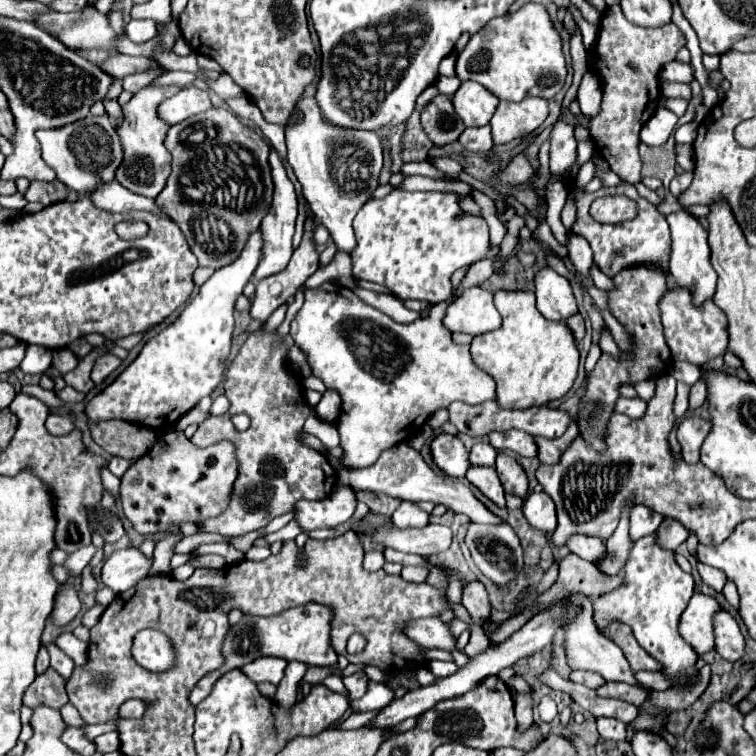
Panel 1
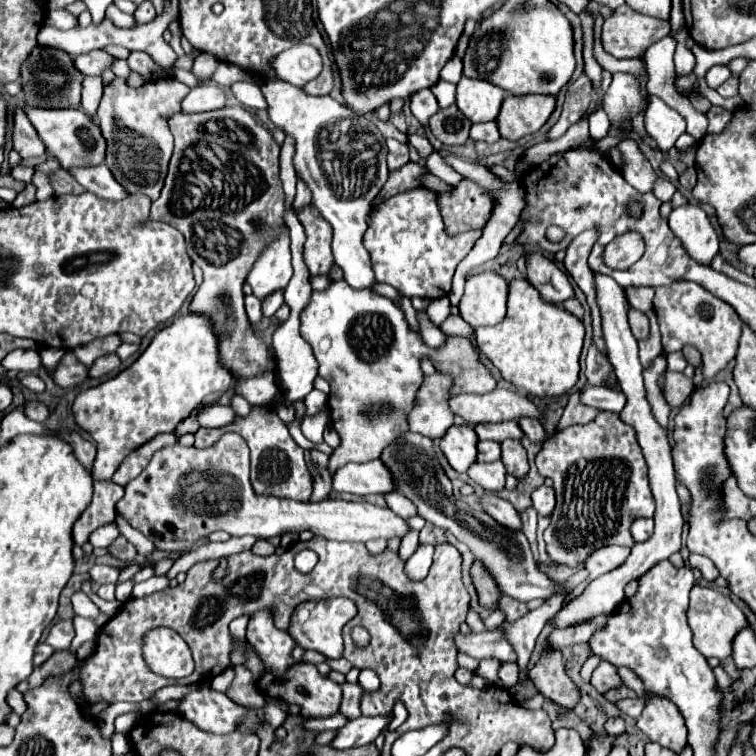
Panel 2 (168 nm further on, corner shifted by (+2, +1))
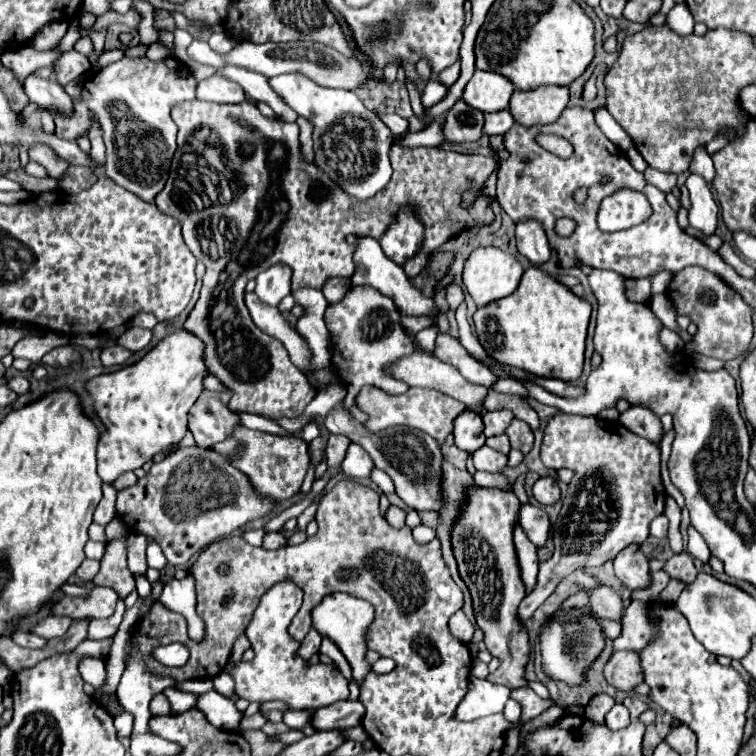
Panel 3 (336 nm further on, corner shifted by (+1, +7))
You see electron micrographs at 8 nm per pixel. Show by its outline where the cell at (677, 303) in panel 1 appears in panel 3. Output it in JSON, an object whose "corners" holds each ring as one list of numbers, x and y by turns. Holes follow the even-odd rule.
{"corners":[[686,267,674,275,666,295,672,301,676,315,686,315,698,327,692,343,686,345,692,353,730,361,748,349,752,339,752,309,748,309,744,299,714,273,700,267]]}

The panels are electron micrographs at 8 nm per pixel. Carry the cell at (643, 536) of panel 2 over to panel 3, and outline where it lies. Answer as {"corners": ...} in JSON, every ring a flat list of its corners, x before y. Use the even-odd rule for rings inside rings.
{"corners":[[666,515,654,517,652,523,650,523,650,535,654,535,656,539,666,539,666,531,668,531,668,519,666,519]]}

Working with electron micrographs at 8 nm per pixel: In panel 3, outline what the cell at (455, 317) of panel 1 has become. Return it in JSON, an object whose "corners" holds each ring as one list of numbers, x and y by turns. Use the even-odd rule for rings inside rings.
{"corners":[[496,247,476,249,464,267,464,287,476,307,512,295,524,269,516,257]]}

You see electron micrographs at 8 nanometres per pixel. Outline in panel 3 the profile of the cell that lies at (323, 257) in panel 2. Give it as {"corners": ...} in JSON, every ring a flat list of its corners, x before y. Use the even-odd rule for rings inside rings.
{"corners":[[194,99,194,101,188,101,188,103,178,103,174,109,172,109,172,121,178,125,178,149,176,149,176,153,174,153,174,159,172,159,172,169,170,169,170,177,168,177,168,181,166,181,166,185,164,185,164,189,156,195,156,207,160,209,160,211,164,211,166,215,172,215,172,217,176,217,180,223,182,223,182,235,184,235,184,241,186,241,186,245,190,247,190,251,206,265,206,275,203,276,202,279,202,291,200,291,200,299,196,301,196,305,194,305,194,309,190,311,190,315,188,315,188,319,186,319,186,323,184,323,184,329,188,329,190,333,194,333,196,337,200,337,202,341,204,341,204,345,206,345,206,365,208,365,208,369,210,369,210,373,212,375,216,375,228,389,232,389,234,391,234,395,232,395,232,399,230,399,230,409,232,411,248,411,248,413,264,413,264,415,274,415,274,417,298,417,302,411,304,411,304,407,310,403,310,399,316,395,316,391,310,387,310,383,308,383,308,377,300,371,300,369,296,369,296,365,292,365,292,361,290,361,290,357,288,357,288,351,284,349,284,345,280,345,280,341,276,341,274,337,268,337,268,335,262,332,254,323,252,323,252,319,250,319,250,313,248,309,246,309,246,305,244,305,244,287,246,287,246,283,250,281,250,279,254,279,262,269,268,269,270,265,274,265,274,263,286,263,286,265,290,265,292,267,292,273,294,273,294,279,292,279,292,289,298,289,298,287,314,287,314,289,322,289,322,285,324,285,324,281,326,279,330,279,330,277,336,277,336,275,344,275,344,277,350,277,352,273,354,273,354,261,352,261,352,251,354,251,354,247,352,245,348,245,346,243,346,235,348,233,356,233,356,235,370,235,370,237,374,237,374,239,378,239,382,233,384,233,384,229,388,227,388,223,390,223,390,219,392,219,392,213,396,213,400,207,404,207,404,205,414,205,416,207,416,213,418,213,418,217,426,223,426,235,424,235,424,245,422,245,422,251,414,257,414,259,410,259,406,265,404,265,404,271,406,271,406,275,408,277,416,277,416,273,420,273,422,269,424,269,424,265,426,265,426,257,432,253,432,251,436,251,440,245,444,245,446,241,450,241,450,239,454,239,454,237,458,237,460,233,466,233,466,231,470,231,470,229,474,229,474,227,486,227,486,225,490,225,492,221,494,221,494,209,492,209,492,203,494,203,494,199,490,197,490,195,486,195,484,193,484,183,486,183,486,179,498,169,498,161,494,161,494,157,492,155,488,155,488,157,484,157,484,155,462,155,462,153,454,153,454,151,442,151,442,149,438,149,438,147,416,147,416,149,406,149,406,147,400,147,400,145,392,145,392,167,394,167,394,173,392,173,392,179,390,179,390,183,380,191,380,193,376,193,372,199,368,199,368,201,356,201,356,199,352,199,352,197,348,197,346,193,342,193,342,189,334,183,334,181,330,181,328,179,328,175,324,173,324,171,320,171,316,165,308,165,308,163,304,163,302,159,300,159,300,143,298,143,298,125,296,123,284,123,284,121,280,121,280,119,266,119,266,117,262,117,260,115,260,111,256,109,256,105,254,103,250,103,250,101,242,101,242,103,234,103,234,105,222,105,222,103,206,103,206,101,198,101,198,99],[244,145,252,145,254,147,254,151,250,153,250,149,248,147,244,147],[244,147,244,155,240,153,240,149],[250,153,250,155,248,155],[466,191,472,191,476,197,474,197,474,207,462,207,462,195,466,193]]}

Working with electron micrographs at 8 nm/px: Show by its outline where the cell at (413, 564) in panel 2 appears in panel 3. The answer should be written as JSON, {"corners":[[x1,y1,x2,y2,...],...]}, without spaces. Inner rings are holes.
{"corners":[[426,525,414,527,414,529,412,529,412,535,414,535,414,541,416,541,416,543,426,543,426,541,432,541,432,539,436,537,436,533,434,533,430,527,426,527]]}

